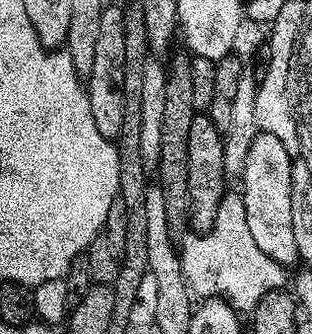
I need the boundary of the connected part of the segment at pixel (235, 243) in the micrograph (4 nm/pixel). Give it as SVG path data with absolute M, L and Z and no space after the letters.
M225 193L214 228L204 234L187 233L181 239L179 252L183 276L195 297L204 300L222 297L244 314L250 314L266 292L283 289L288 282L285 267L267 256L251 235L244 200L239 193Z

